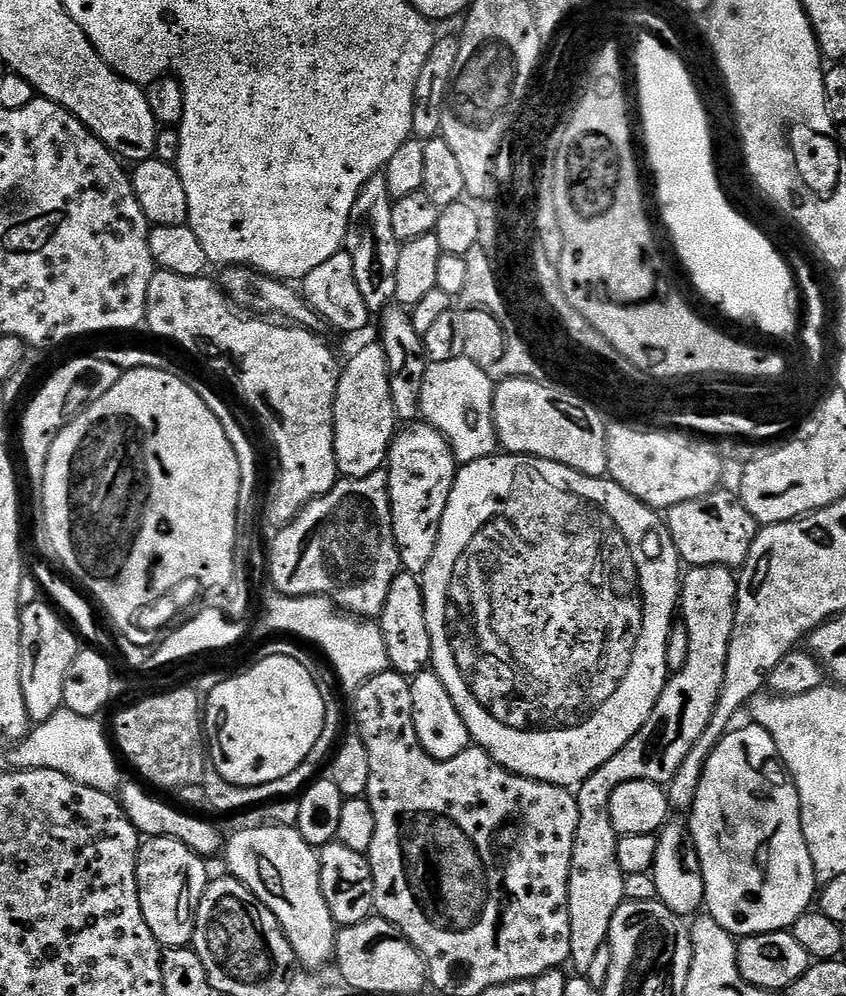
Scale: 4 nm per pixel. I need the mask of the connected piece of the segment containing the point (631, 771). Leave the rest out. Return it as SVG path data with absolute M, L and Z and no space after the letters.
M702 566L701 568L694 568L689 567L687 571L683 573L682 576L682 583L680 586L680 595L679 595L679 615L682 617L682 622L686 626L686 630L689 632L689 653L686 657L685 665L682 666L680 670L677 672L671 673L668 678L668 684L662 690L662 694L658 698L658 702L654 706L654 710L650 714L650 718L646 718L646 726L642 726L642 730L638 730L638 734L634 734L634 738L630 738L630 742L626 742L626 746L622 746L622 750L618 750L618 754L614 754L614 758L610 758L610 762L606 762L603 766L601 766L598 770L594 770L594 774L590 774L590 778L586 778L583 784L579 785L578 791L575 793L576 798L576 805L578 806L578 830L574 834L574 850L572 851L572 861L570 862L570 882L568 883L568 909L570 910L570 954L568 955L568 959L570 961L571 967L576 967L575 970L577 973L580 974L588 974L592 967L596 964L596 959L601 959L602 953L605 951L606 945L608 943L608 935L610 934L610 922L614 922L614 914L620 908L620 905L624 903L624 878L625 874L624 871L620 869L618 866L618 846L616 845L616 841L618 839L616 835L616 831L614 830L614 826L612 825L612 819L610 818L610 798L614 794L614 790L618 790L618 786L622 786L626 782L634 782L635 780L645 780L646 782L654 782L655 784L659 784L661 786L668 785L672 779L674 778L674 774L678 774L678 766L682 766L682 758L686 758L686 754L690 754L690 746L694 746L698 742L698 738L702 738L702 730L706 730L706 726L710 722L710 718L714 714L714 706L718 702L718 694L722 690L722 682L724 681L724 675L726 674L726 658L728 657L728 643L730 642L730 634L732 633L732 627L734 626L734 614L736 613L736 585L738 583L737 577L734 575L733 569L731 568L723 568L722 566Z

